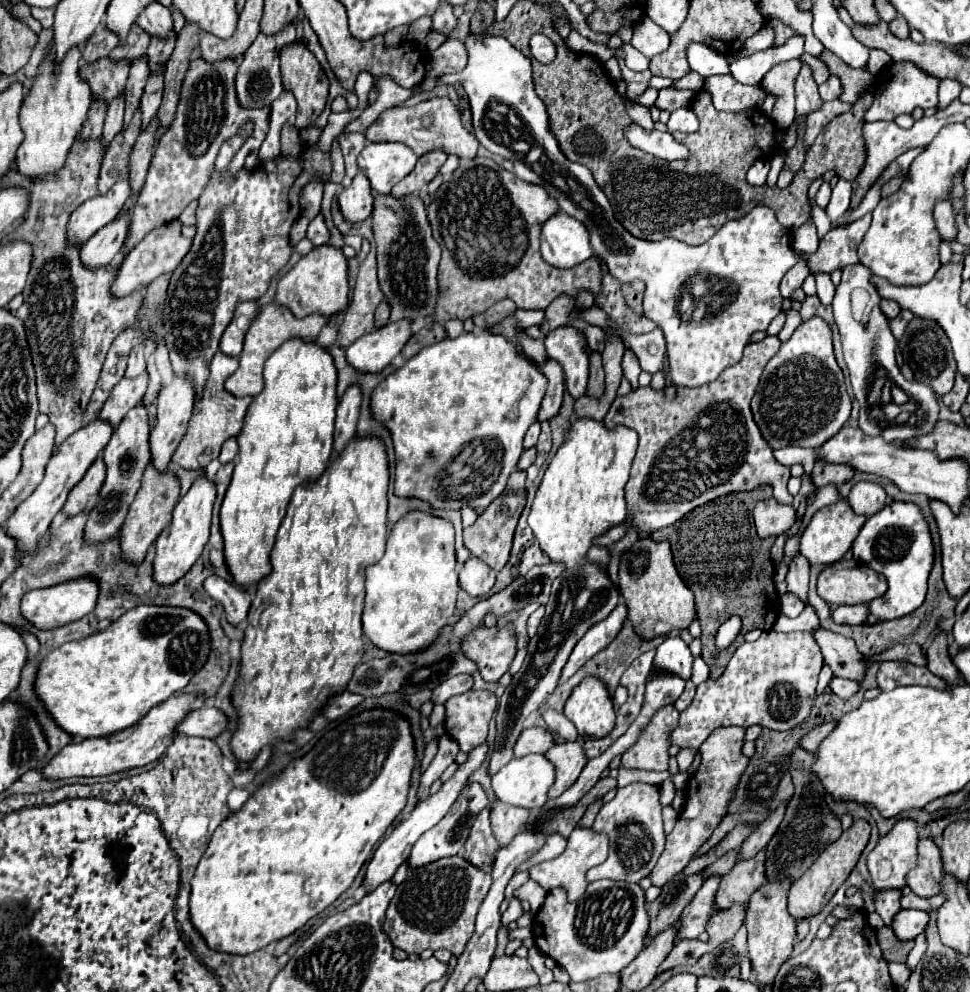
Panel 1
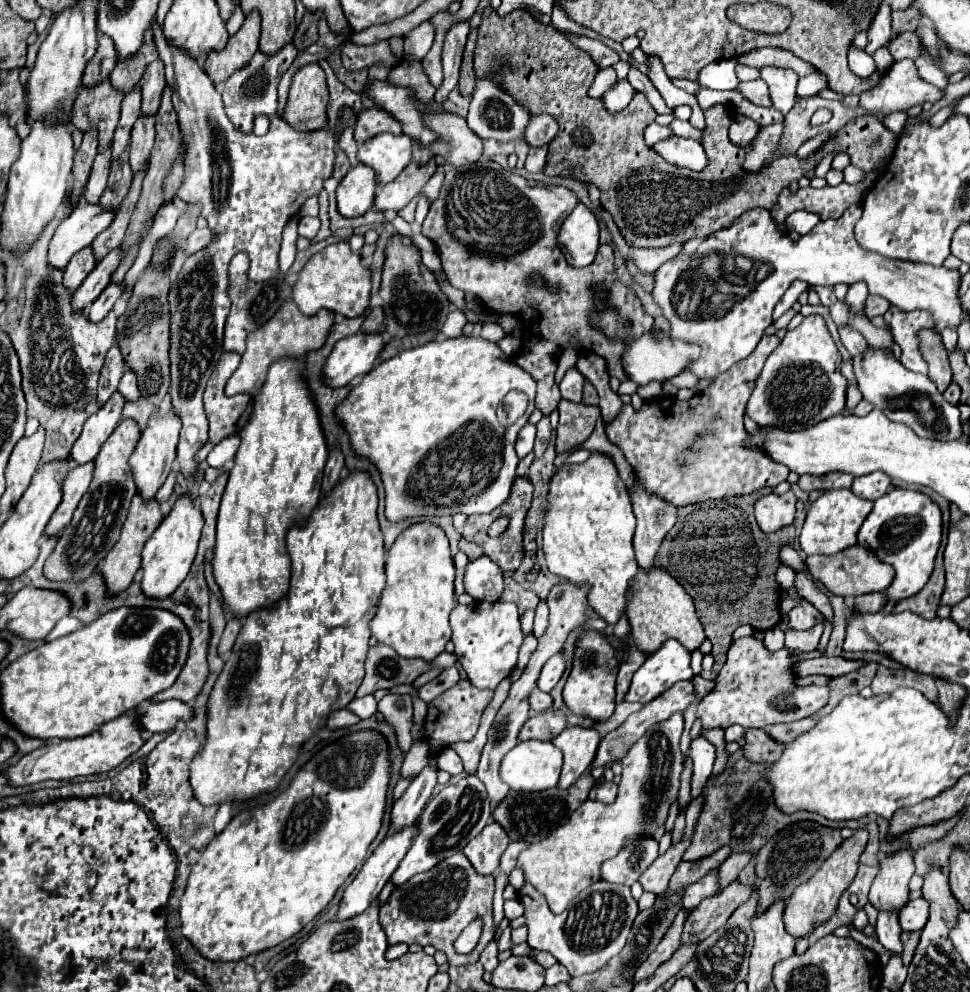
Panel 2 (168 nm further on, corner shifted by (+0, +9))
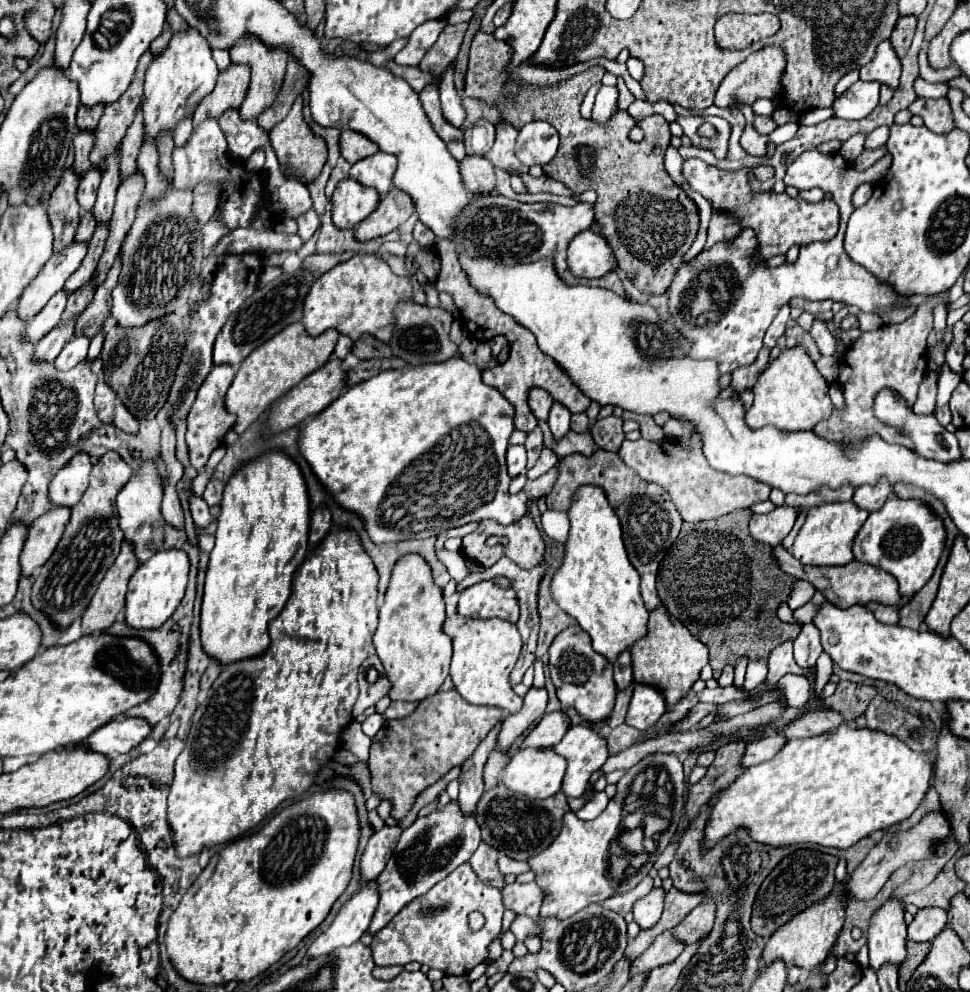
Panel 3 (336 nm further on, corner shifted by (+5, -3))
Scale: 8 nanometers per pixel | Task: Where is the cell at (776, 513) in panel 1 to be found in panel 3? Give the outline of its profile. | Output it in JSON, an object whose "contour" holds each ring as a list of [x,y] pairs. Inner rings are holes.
{"contour":[[[778,506],[770,514],[754,514],[750,520],[750,534],[756,542],[778,546],[788,536],[796,522],[796,510],[790,506]]]}

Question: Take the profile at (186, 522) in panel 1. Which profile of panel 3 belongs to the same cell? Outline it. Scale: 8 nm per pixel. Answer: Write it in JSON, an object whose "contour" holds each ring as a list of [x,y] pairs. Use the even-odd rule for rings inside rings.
{"contour":[[[168,548],[156,552],[148,562],[140,564],[140,568],[132,574],[126,594],[126,622],[134,628],[158,628],[162,626],[176,606],[180,604],[186,582],[188,582],[190,560],[188,554],[180,548]]]}

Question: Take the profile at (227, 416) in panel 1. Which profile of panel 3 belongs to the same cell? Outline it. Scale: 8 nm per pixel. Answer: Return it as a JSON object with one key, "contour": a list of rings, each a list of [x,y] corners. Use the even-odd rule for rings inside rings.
{"contour":[[[228,364],[216,366],[216,368],[210,372],[210,376],[202,382],[202,388],[198,390],[194,408],[190,410],[188,432],[186,432],[186,444],[188,444],[188,450],[190,450],[190,464],[192,464],[198,472],[204,470],[204,464],[208,462],[212,450],[224,444],[226,434],[228,434],[228,432],[234,428],[234,424],[236,424],[236,416],[230,414],[230,412],[226,410],[226,406],[224,406],[224,394],[226,394],[226,390],[230,388],[234,376],[236,376],[236,372],[234,372],[234,368],[230,368]]]}

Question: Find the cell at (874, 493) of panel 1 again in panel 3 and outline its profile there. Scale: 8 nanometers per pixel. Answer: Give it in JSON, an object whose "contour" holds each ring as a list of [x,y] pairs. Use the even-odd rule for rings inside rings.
{"contour":[[[876,484],[876,486],[862,486],[862,488],[856,488],[854,492],[854,498],[852,502],[858,506],[858,508],[864,508],[868,512],[874,512],[874,510],[880,510],[886,502],[886,498],[892,494],[892,488],[890,484]]]}

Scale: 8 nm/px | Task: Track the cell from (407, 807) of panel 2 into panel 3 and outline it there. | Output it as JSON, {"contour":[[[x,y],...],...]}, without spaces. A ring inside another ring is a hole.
{"contour":[[[384,826],[382,830],[374,832],[374,836],[370,838],[362,860],[360,860],[360,872],[362,872],[362,882],[368,880],[376,880],[380,876],[380,872],[384,870],[386,862],[390,860],[396,844],[398,844],[398,836],[402,834],[402,828],[396,826]]]}

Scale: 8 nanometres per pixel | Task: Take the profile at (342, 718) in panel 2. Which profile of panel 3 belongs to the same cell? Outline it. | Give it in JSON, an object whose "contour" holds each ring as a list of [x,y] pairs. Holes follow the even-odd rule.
{"contour":[[[352,720],[344,730],[342,730],[342,740],[340,746],[354,752],[360,760],[368,760],[368,750],[372,746],[372,738],[366,736],[356,720]]]}

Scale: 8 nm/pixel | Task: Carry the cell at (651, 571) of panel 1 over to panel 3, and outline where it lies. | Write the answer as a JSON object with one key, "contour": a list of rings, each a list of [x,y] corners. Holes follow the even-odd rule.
{"contour":[[[656,606],[650,612],[648,620],[648,634],[634,642],[630,648],[632,666],[634,666],[634,680],[642,684],[652,684],[664,690],[668,700],[668,708],[672,708],[682,696],[688,694],[692,684],[698,680],[700,670],[708,664],[706,646],[690,634],[690,630],[666,612],[666,606]]]}

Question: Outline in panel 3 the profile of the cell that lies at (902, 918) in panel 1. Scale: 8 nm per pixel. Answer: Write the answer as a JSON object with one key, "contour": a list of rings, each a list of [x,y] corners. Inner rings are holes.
{"contour":[[[922,908],[908,926],[908,940],[928,942],[946,926],[946,922],[948,918],[942,908]]]}

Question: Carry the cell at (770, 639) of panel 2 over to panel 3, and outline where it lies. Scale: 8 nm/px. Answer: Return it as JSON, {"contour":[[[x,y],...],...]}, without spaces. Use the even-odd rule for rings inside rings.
{"contour":[[[754,660],[748,664],[748,670],[746,670],[746,680],[744,680],[744,690],[754,690],[760,682],[766,680],[766,674],[768,674],[768,660]]]}

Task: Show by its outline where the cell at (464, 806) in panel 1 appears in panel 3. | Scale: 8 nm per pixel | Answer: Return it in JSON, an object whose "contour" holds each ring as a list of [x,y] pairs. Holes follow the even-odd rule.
{"contour":[[[450,800],[444,808],[430,812],[428,816],[416,818],[412,826],[408,826],[400,842],[388,860],[386,868],[378,876],[380,884],[380,902],[370,922],[368,932],[376,934],[382,926],[386,926],[392,916],[396,916],[410,900],[424,894],[428,888],[438,884],[446,874],[450,874],[460,864],[468,862],[472,852],[480,844],[480,826],[476,822],[476,812],[464,814],[458,800]]]}

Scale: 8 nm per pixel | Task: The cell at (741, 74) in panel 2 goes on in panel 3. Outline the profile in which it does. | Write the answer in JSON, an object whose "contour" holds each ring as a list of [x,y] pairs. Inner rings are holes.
{"contour":[[[760,98],[752,104],[752,109],[755,114],[763,116],[772,116],[774,107],[770,99]]]}

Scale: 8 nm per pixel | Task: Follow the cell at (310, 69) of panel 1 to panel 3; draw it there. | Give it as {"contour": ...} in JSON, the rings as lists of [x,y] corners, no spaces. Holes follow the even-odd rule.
{"contour":[[[298,96],[290,114],[270,130],[270,140],[278,162],[286,160],[286,164],[302,168],[302,172],[306,172],[306,176],[314,180],[326,162],[328,146],[324,138],[316,136],[306,124],[302,106],[304,100],[302,96]]]}

